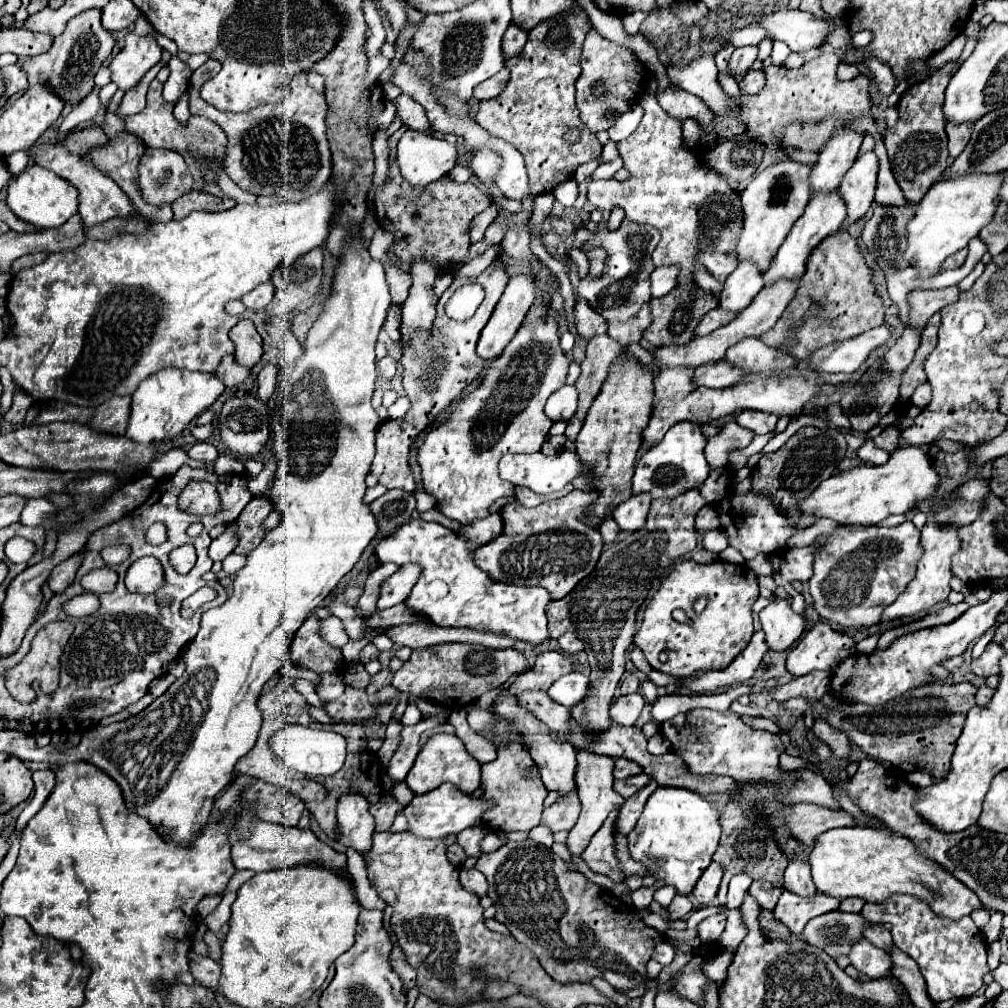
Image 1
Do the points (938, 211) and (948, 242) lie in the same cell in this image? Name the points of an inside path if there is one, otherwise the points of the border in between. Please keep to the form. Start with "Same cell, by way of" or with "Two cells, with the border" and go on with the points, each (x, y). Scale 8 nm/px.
Same cell, by way of (941, 227)

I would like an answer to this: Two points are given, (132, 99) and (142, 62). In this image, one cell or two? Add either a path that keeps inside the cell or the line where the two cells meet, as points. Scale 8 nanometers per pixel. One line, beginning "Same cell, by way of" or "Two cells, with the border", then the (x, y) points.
Two cells, with the border (124, 92), (130, 91), (134, 89), (136, 86), (138, 86), (140, 80), (151, 70), (151, 67), (154, 67), (162, 59), (163, 52)

